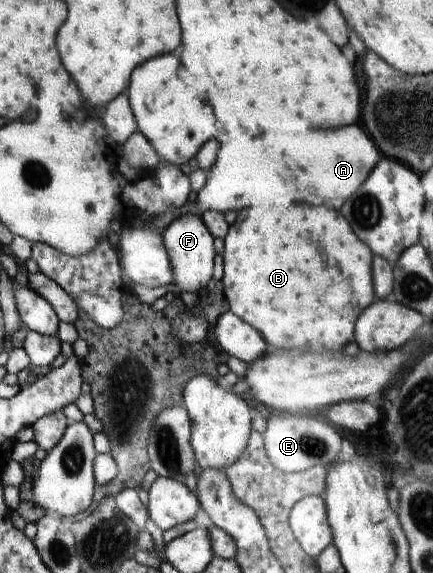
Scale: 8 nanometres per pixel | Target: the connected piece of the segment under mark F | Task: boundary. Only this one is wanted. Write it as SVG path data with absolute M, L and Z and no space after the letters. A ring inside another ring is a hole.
M185 214L175 218L161 233L164 246L168 250L169 259L172 262L172 283L170 289L175 297L180 296L184 291L192 294L199 294L200 289L207 286L213 275L213 234L204 223L201 216Z

